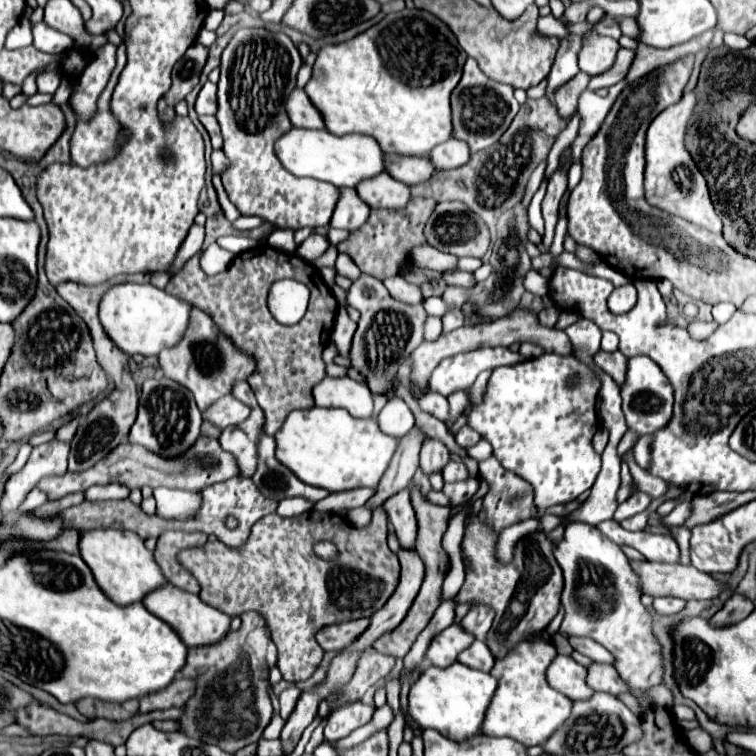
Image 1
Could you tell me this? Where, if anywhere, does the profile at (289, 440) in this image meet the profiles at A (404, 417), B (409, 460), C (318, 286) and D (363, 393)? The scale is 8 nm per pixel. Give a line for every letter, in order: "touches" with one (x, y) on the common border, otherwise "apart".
A: touches (385, 432)
B: touches (388, 465)
C: touches (289, 413)
D: touches (344, 409)

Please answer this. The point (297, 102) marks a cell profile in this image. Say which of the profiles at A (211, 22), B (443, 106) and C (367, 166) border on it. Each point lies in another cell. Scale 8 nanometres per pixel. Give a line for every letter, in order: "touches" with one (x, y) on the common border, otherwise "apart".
A: apart
B: touches (314, 106)
C: touches (308, 128)

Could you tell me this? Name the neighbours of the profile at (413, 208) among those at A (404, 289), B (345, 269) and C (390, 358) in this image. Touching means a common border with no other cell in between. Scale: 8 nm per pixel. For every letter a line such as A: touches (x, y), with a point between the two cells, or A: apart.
A: touches (391, 277)
B: touches (352, 261)
C: touches (372, 276)

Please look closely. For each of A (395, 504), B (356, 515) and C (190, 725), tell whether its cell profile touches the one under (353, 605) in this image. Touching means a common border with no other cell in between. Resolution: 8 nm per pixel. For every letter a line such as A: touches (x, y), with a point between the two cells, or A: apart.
A: touches (386, 515)
B: touches (357, 526)
C: touches (267, 630)

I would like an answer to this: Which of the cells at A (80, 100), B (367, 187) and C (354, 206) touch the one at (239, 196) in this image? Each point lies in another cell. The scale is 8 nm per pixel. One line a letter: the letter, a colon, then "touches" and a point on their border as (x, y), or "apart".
A: apart
B: apart
C: touches (335, 205)

